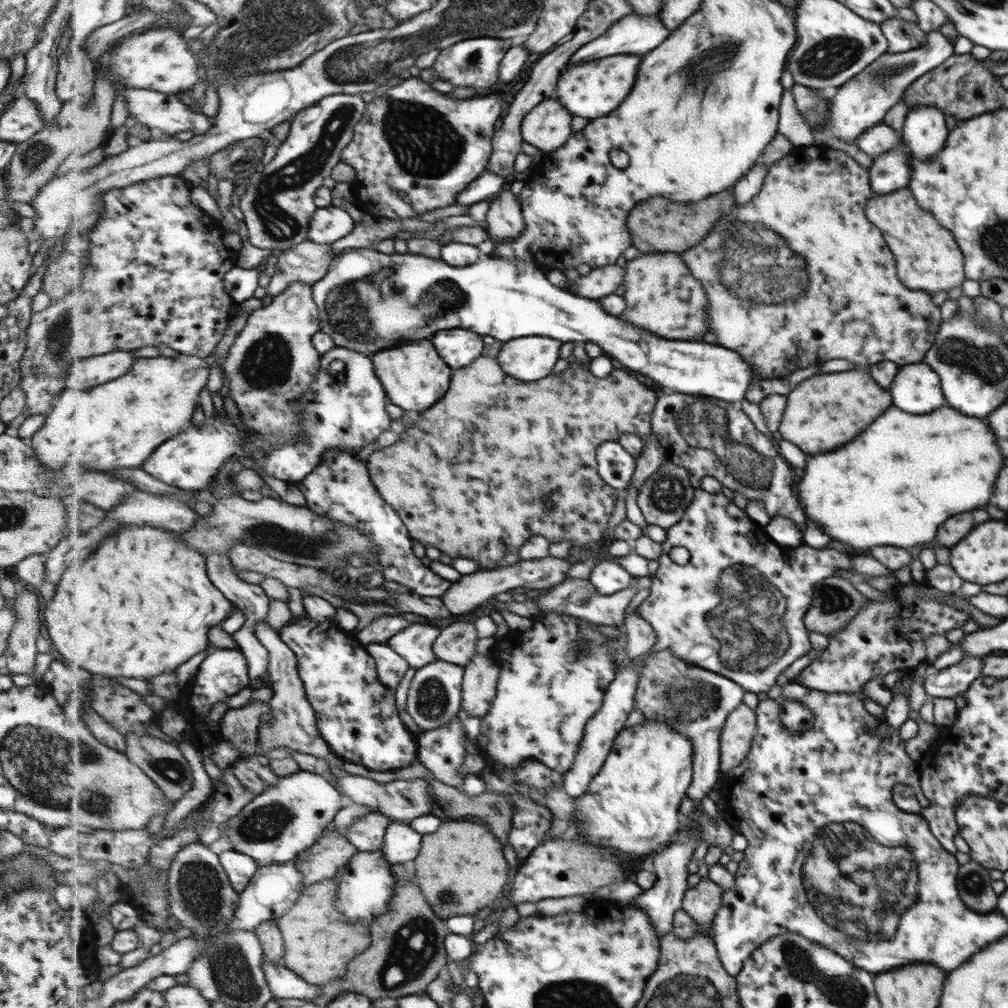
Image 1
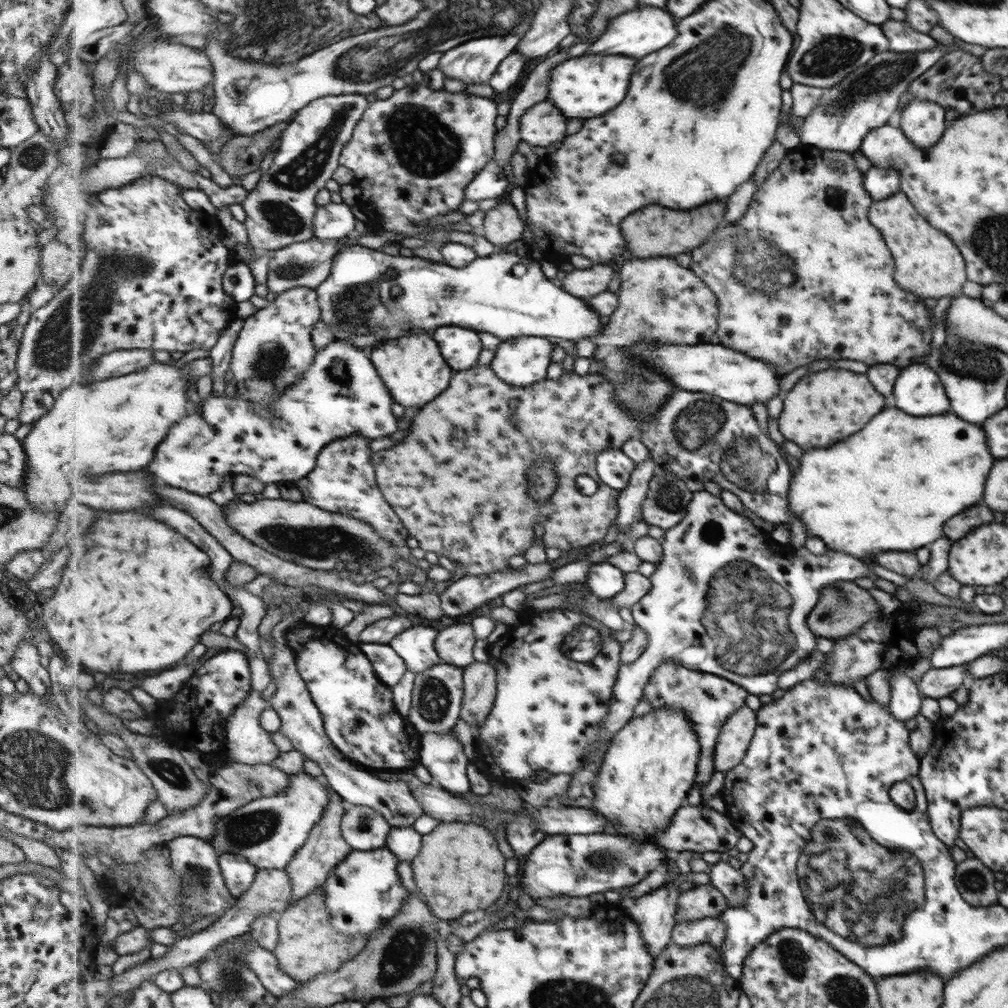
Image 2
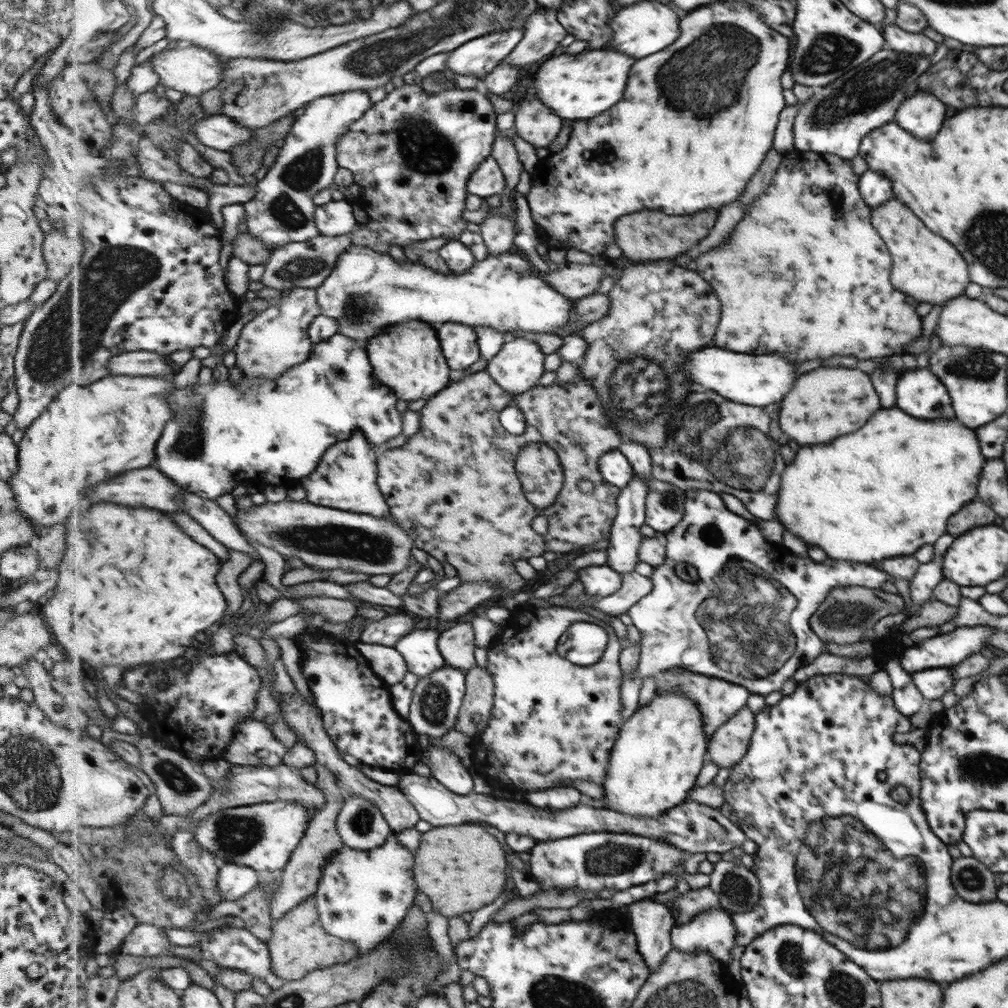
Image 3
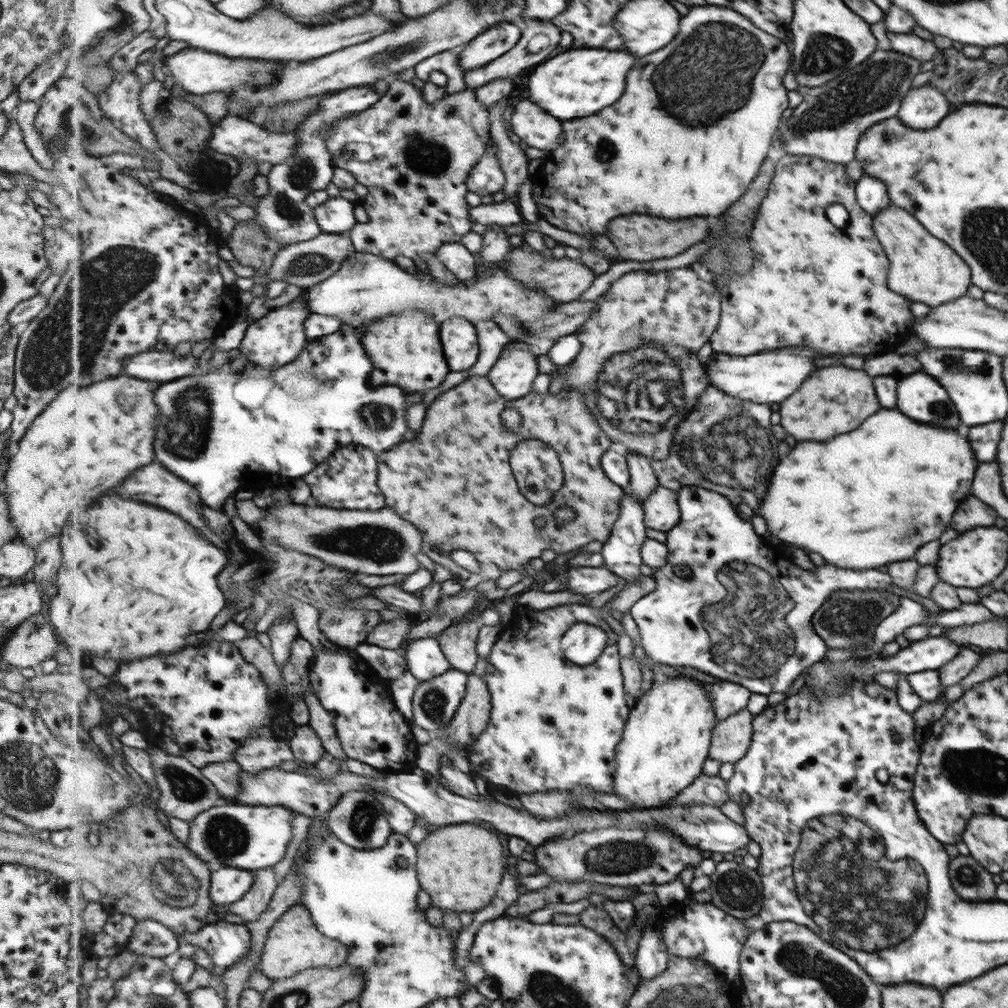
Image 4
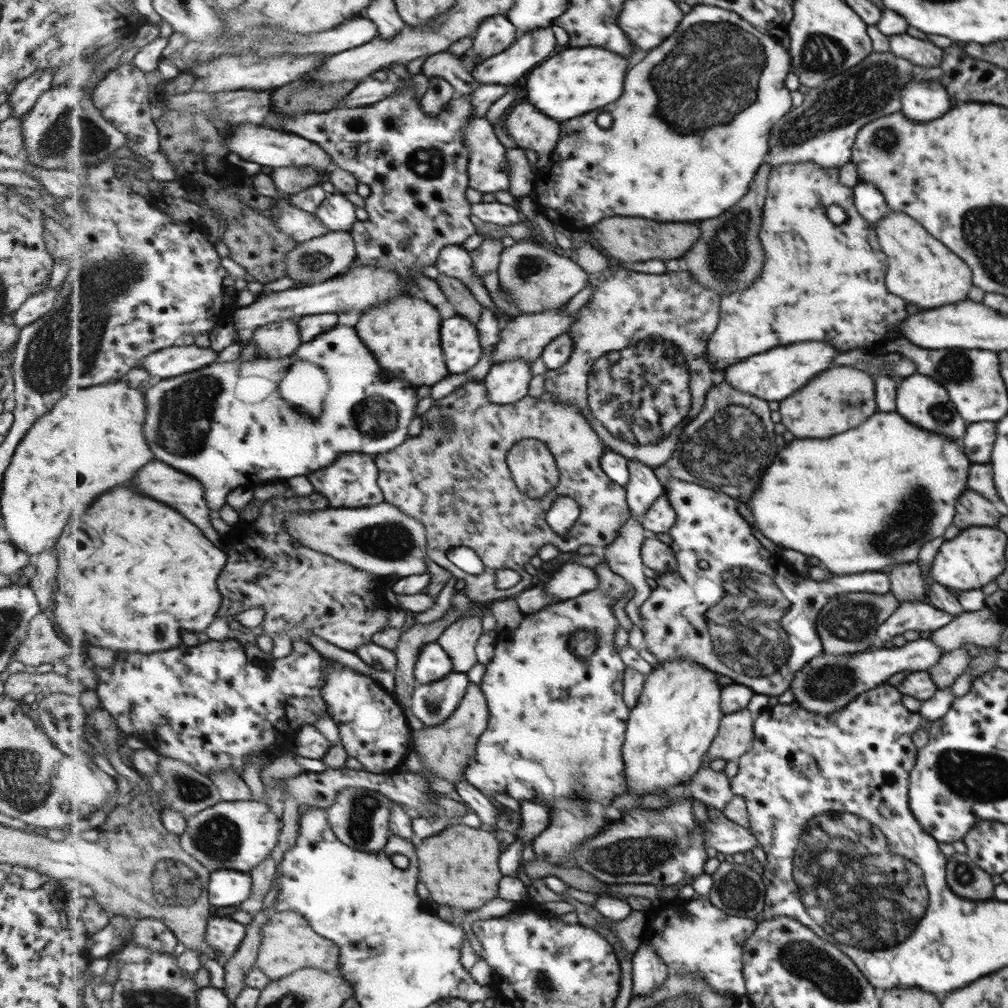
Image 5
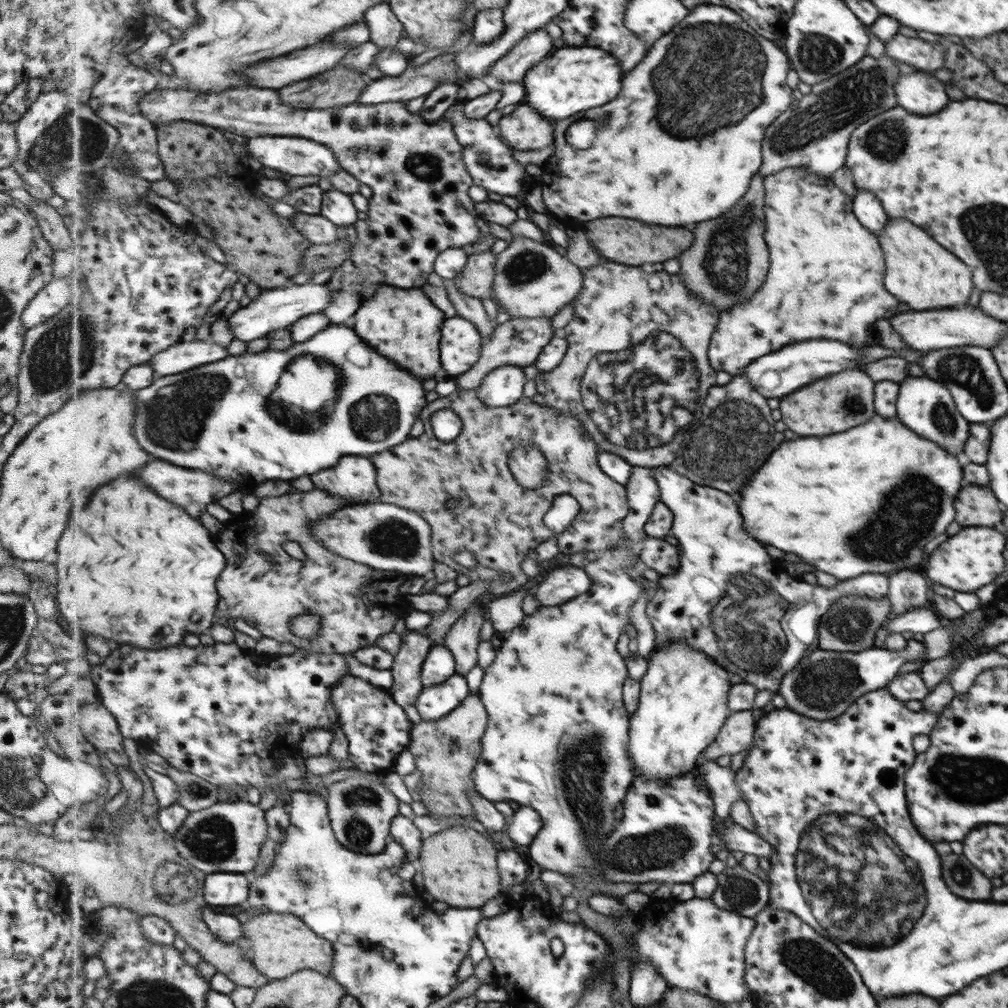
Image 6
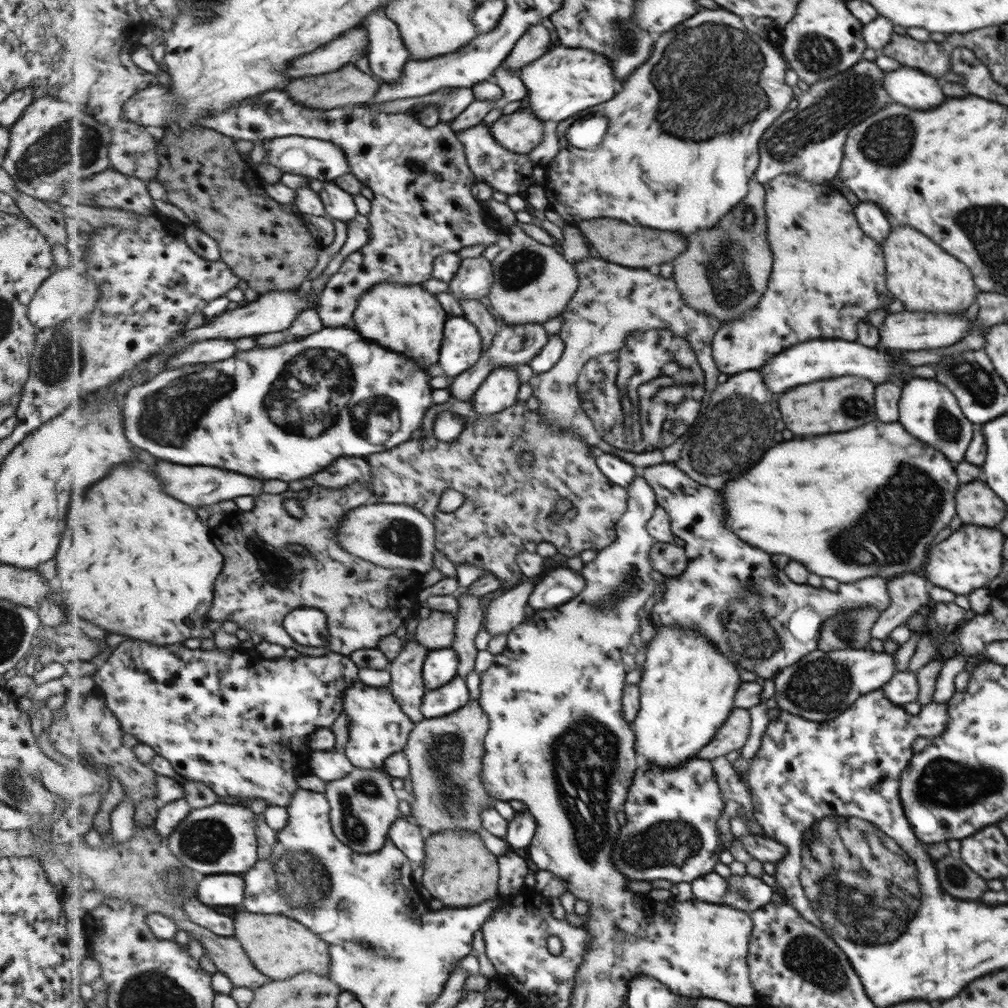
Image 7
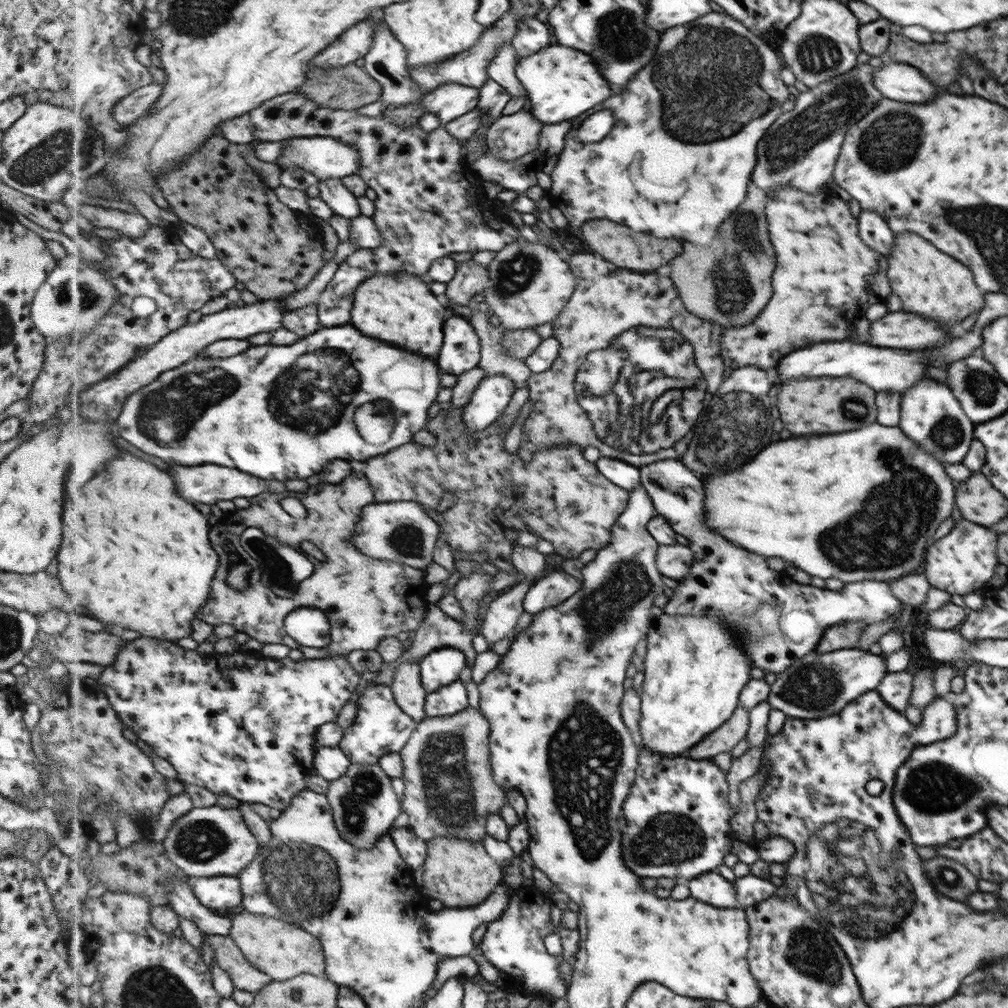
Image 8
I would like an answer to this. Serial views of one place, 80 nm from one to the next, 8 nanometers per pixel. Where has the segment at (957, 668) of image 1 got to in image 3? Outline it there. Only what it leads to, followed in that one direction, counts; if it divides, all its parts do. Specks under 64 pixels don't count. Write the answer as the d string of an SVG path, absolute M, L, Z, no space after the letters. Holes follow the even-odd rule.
M950 667L917 671L911 678L913 686L917 688L917 691L926 702L931 702L932 700L939 702L945 692L952 690L954 683Z

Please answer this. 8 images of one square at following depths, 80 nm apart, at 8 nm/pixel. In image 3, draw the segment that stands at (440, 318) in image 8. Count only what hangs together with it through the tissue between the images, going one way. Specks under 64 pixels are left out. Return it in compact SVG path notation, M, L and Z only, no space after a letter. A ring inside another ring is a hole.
M407 320L399 326L389 328L387 334L371 338L366 348L379 383L391 387L400 399L408 402L415 402L421 398L427 401L441 393L450 385L451 377L454 375L443 353L438 330L419 320Z

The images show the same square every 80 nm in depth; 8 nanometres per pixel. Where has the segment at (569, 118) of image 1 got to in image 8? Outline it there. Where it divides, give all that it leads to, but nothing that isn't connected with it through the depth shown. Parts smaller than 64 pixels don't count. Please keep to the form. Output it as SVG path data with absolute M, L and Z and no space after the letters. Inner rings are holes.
M529 109L503 115L489 126L485 142L501 160L512 161L538 150L543 124Z

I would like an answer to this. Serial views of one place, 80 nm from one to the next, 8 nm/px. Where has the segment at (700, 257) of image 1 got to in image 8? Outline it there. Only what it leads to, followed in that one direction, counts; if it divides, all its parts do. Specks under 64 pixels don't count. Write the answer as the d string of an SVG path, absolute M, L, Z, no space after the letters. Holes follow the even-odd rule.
M777 185L773 188L772 191L769 191L766 194L765 201L765 214L767 216L767 230L769 230L769 240L773 244L773 250L775 250L775 256L777 256L777 262L775 262L775 270L773 270L773 276L771 276L771 298L767 302L767 306L761 310L761 314L755 316L755 320L748 322L747 324L734 327L724 327L723 331L723 350L722 357L725 363L726 368L732 368L732 371L735 368L742 368L742 366L757 366L761 369L771 368L775 366L775 362L791 352L791 350L797 350L805 344L811 344L811 342L823 342L823 340L843 340L851 334L853 330L853 320L857 320L865 308L874 305L875 302L883 303L885 298L887 298L892 292L890 289L890 282L886 278L887 272L887 263L886 258L879 254L877 251L869 250L866 244L861 242L858 232L858 222L855 222L855 218L851 216L849 210L847 210L847 204L842 199L839 199L831 189L828 187L823 187L821 190L816 190L812 193L806 193L802 190L797 190L795 187L787 185Z

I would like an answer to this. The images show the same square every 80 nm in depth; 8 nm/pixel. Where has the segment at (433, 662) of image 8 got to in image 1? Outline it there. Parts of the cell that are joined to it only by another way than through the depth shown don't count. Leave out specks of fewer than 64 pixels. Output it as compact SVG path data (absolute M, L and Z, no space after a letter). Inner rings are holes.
M419 623L394 634L385 644L394 648L411 667L419 670L439 659L434 644L441 633L442 630L433 625Z

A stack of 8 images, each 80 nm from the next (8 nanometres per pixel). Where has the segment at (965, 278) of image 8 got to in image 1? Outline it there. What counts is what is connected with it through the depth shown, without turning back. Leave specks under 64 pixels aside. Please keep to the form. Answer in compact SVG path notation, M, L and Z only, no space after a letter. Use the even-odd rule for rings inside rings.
M906 186L887 194L872 194L871 206L867 206L867 218L875 222L875 227L879 226L879 231L887 234L886 246L895 250L894 261L899 262L899 278L903 278L911 290L933 295L961 284L964 260L957 244L953 242L953 236L933 215L918 206Z

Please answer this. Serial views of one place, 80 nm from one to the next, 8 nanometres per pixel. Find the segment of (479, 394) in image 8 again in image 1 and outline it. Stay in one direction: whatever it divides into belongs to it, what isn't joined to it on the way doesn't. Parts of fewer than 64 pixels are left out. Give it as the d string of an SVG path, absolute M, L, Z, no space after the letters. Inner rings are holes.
M543 335L515 338L502 344L500 365L511 376L525 382L550 378L562 356L564 343Z

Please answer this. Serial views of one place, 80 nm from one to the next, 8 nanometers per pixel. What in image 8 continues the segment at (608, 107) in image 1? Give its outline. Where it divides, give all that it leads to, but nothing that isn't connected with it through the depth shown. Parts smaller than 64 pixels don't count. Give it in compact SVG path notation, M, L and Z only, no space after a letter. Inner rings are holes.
M549 46L540 50L537 56L524 58L519 61L516 73L529 92L528 100L533 102L528 109L533 108L531 113L544 124L577 118L613 94L611 84L601 74L601 68L595 64L595 60L589 54L567 46Z

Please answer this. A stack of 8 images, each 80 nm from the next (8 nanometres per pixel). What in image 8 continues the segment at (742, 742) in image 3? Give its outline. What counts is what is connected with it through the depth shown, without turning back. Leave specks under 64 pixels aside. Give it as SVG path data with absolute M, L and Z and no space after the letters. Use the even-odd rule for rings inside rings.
M741 708L735 709L734 717L721 726L715 733L708 734L706 740L701 741L689 751L691 759L714 759L719 754L732 751L735 744L749 732L749 716Z

